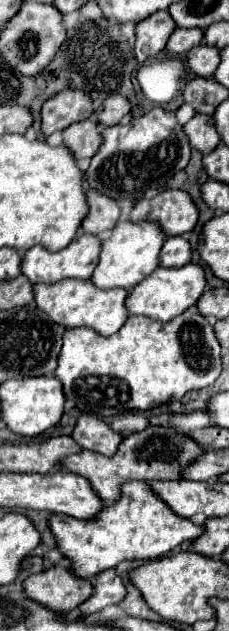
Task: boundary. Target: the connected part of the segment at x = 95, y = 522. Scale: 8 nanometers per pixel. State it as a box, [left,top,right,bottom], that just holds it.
[49,480,205,578]

